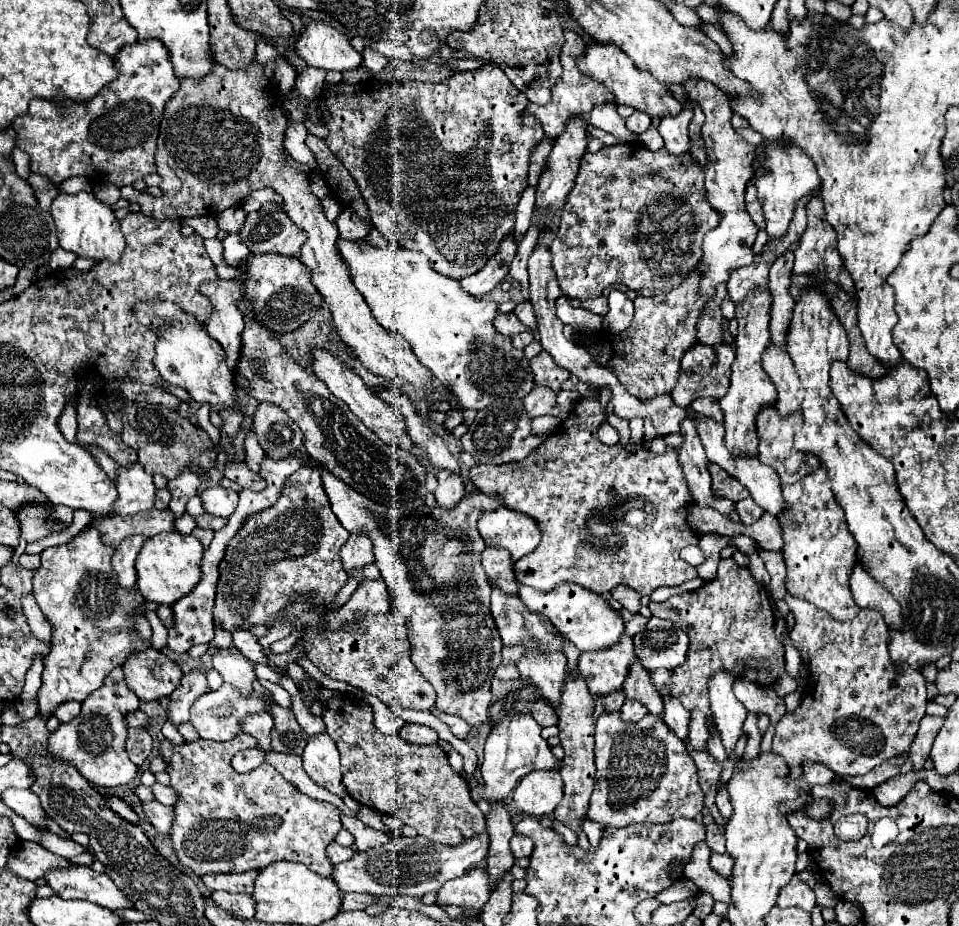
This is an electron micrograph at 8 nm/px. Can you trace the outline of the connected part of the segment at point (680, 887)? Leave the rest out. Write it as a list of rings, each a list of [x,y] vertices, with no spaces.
[[[680,879],[674,887],[668,887],[664,891],[660,891],[656,895],[656,899],[660,903],[672,903],[672,901],[680,901],[680,899],[686,899],[686,897],[694,897],[696,893],[696,885],[690,881],[690,879]]]

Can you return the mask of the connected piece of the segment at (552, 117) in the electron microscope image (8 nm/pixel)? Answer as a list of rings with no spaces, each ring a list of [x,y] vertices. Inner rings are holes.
[[[564,31],[566,43],[562,45],[562,53],[560,53],[560,63],[564,67],[560,83],[552,89],[552,101],[546,105],[534,105],[528,103],[528,111],[542,123],[544,135],[552,141],[556,139],[562,131],[566,131],[566,123],[574,117],[580,117],[584,121],[588,121],[590,111],[596,105],[604,105],[604,103],[614,103],[614,95],[610,95],[610,91],[606,87],[602,87],[600,83],[588,79],[582,75],[582,71],[578,69],[578,59],[584,55],[584,41],[580,35],[576,35],[574,31]]]

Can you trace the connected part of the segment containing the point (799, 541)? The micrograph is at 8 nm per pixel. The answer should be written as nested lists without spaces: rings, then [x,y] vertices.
[[[824,467],[806,475],[802,481],[782,487],[786,499],[786,515],[780,519],[784,529],[784,561],[786,561],[786,589],[790,595],[804,599],[826,611],[836,621],[850,621],[860,607],[850,595],[850,573],[858,563],[858,545],[848,531],[844,513],[830,489]]]

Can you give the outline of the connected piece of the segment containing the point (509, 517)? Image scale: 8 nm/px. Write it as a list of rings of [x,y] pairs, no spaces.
[[[498,507],[494,511],[482,511],[478,519],[478,531],[486,541],[486,547],[506,549],[512,561],[534,551],[540,543],[538,523],[522,513]]]

